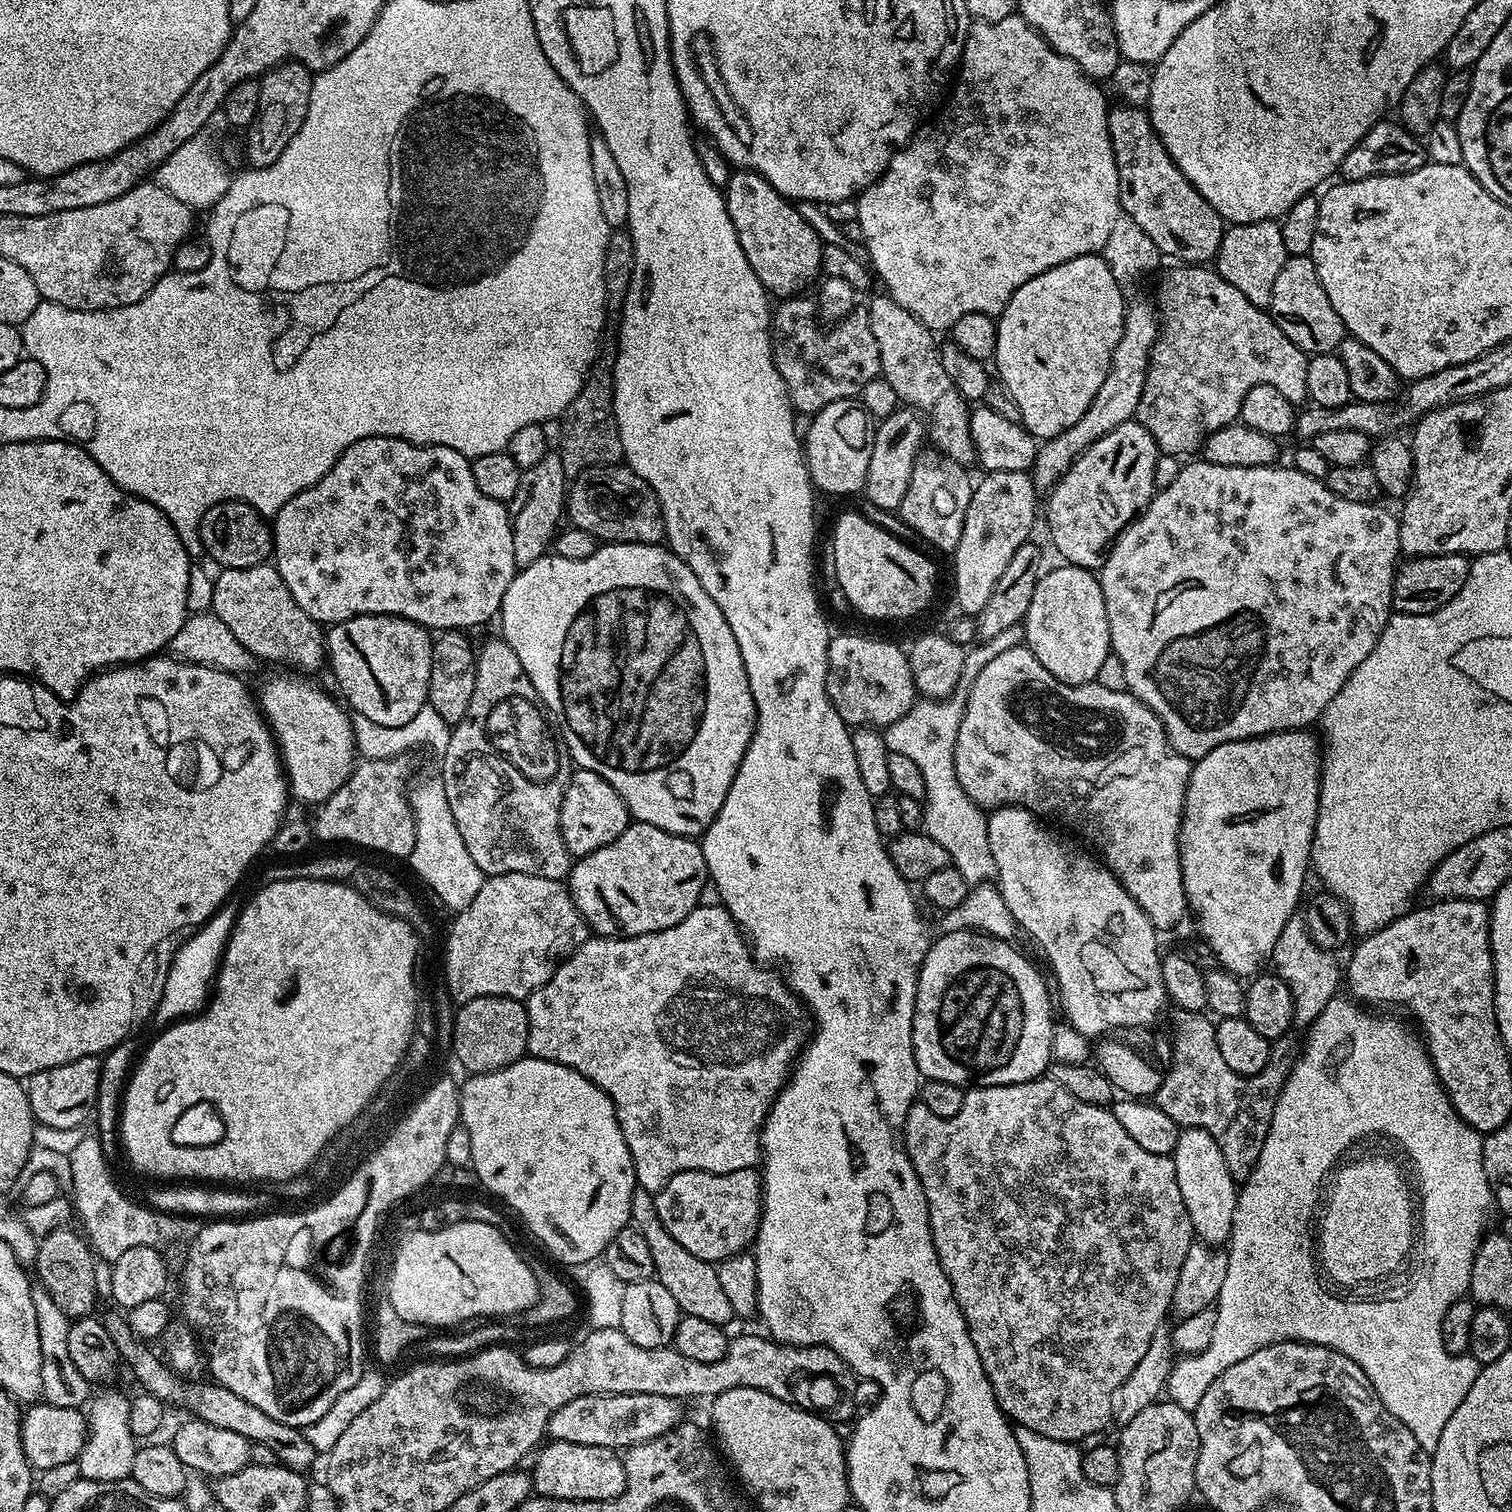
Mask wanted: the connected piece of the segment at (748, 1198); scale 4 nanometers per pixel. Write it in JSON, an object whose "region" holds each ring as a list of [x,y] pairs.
{"region":[[[756,1168],[734,1170],[730,1174],[683,1172],[674,1174],[655,1193],[662,1226],[690,1254],[709,1262],[719,1262],[745,1251],[755,1241],[762,1211],[762,1176]]]}

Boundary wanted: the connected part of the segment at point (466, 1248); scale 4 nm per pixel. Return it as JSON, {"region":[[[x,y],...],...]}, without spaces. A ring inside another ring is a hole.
{"region":[[[471,1220],[446,1226],[446,1230],[434,1230],[433,1233],[413,1230],[401,1242],[392,1260],[392,1273],[386,1279],[386,1286],[392,1290],[398,1318],[425,1329],[432,1328],[428,1330],[448,1330],[453,1327],[451,1324],[460,1324],[463,1320],[476,1322],[481,1318],[510,1318],[506,1316],[512,1316],[515,1312],[524,1314],[534,1307],[542,1284],[536,1281],[531,1266],[520,1257],[519,1250],[498,1229],[496,1224]]]}

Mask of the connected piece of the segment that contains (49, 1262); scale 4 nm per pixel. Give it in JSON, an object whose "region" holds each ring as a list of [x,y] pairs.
{"region":[[[71,1227],[56,1228],[46,1234],[36,1245],[36,1262],[34,1271],[37,1272],[38,1282],[54,1298],[55,1304],[70,1318],[87,1316],[96,1304],[97,1257],[94,1255],[89,1242],[79,1231],[71,1232]]]}

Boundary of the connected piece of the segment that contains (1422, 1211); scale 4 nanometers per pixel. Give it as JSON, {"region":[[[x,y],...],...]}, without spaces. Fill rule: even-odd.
{"region":[[[1336,995],[1322,1010],[1322,1014],[1312,1024],[1307,1033],[1308,1041],[1304,1044],[1304,1053],[1295,1057],[1292,1065],[1292,1073],[1288,1075],[1288,1081],[1284,1083],[1282,1094],[1274,1106],[1274,1118],[1270,1122],[1270,1130],[1266,1134],[1266,1142],[1262,1142],[1262,1154],[1258,1154],[1256,1169],[1250,1174],[1250,1178],[1243,1181],[1236,1198],[1236,1209],[1234,1210],[1234,1222],[1232,1223],[1232,1233],[1228,1235],[1226,1251],[1228,1253],[1228,1265],[1226,1266],[1226,1279],[1222,1282],[1222,1290],[1218,1294],[1216,1303],[1216,1321],[1214,1322],[1214,1334],[1210,1337],[1210,1346],[1202,1350],[1197,1356],[1184,1356],[1179,1359],[1168,1376],[1166,1385],[1166,1396],[1169,1401],[1178,1406],[1182,1406],[1188,1412],[1195,1413],[1198,1402],[1202,1402],[1202,1394],[1206,1394],[1206,1386],[1218,1378],[1218,1374],[1223,1374],[1225,1370],[1230,1370],[1234,1362],[1242,1362],[1242,1358],[1250,1358],[1254,1350],[1262,1350],[1266,1346],[1275,1344],[1277,1340],[1301,1340],[1303,1344],[1317,1344],[1338,1350],[1338,1354],[1346,1354],[1357,1366],[1364,1371],[1366,1378],[1370,1378],[1370,1386],[1378,1394],[1382,1406],[1418,1438],[1418,1446],[1425,1454],[1430,1454],[1438,1446],[1438,1438],[1442,1434],[1442,1429],[1446,1427],[1446,1422],[1450,1422],[1450,1414],[1462,1406],[1462,1398],[1470,1394],[1470,1386],[1474,1386],[1474,1378],[1478,1378],[1482,1365],[1474,1357],[1467,1354],[1455,1356],[1446,1350],[1442,1342],[1442,1318],[1446,1318],[1446,1302],[1452,1300],[1458,1302],[1458,1294],[1466,1294],[1462,1291],[1464,1284],[1456,1284],[1456,1278],[1470,1276],[1470,1260],[1464,1260],[1464,1272],[1454,1270],[1454,1264],[1466,1256],[1468,1252],[1474,1251],[1474,1238],[1476,1237],[1476,1202],[1492,1202],[1492,1198],[1476,1198],[1476,1196],[1486,1196],[1492,1194],[1490,1186],[1472,1186],[1472,1184],[1482,1184],[1486,1182],[1486,1170],[1482,1170],[1482,1146],[1484,1136],[1472,1129],[1469,1124],[1462,1119],[1454,1110],[1450,1098],[1444,1092],[1442,1082],[1432,1065],[1432,1059],[1428,1057],[1428,1049],[1425,1048],[1423,1039],[1415,1031],[1411,1032],[1400,1020],[1391,1020],[1388,1016],[1371,1016],[1367,1007],[1361,1006],[1351,998],[1343,995]],[[1377,1132],[1380,1136],[1389,1136],[1393,1140],[1393,1145],[1399,1146],[1407,1154],[1417,1185],[1410,1186],[1410,1214],[1414,1214],[1412,1232],[1408,1232],[1408,1264],[1404,1264],[1404,1276],[1412,1276],[1412,1284],[1419,1284],[1415,1291],[1408,1294],[1405,1301],[1400,1304],[1336,1304],[1336,1300],[1328,1300],[1320,1288],[1316,1288],[1316,1280],[1312,1280],[1312,1264],[1308,1264],[1308,1248],[1310,1238],[1308,1237],[1307,1222],[1312,1213],[1312,1200],[1316,1197],[1316,1184],[1320,1180],[1320,1172],[1332,1164],[1332,1156],[1337,1156],[1349,1151],[1353,1147],[1355,1140],[1360,1140],[1363,1136],[1372,1136]]]}

